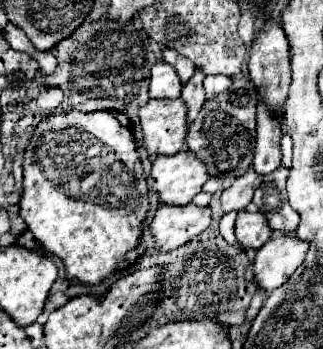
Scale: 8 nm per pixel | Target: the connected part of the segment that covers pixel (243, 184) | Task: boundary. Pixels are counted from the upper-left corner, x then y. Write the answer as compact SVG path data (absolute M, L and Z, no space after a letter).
M247 170L241 178L237 178L227 190L221 194L221 204L225 212L239 212L243 210L251 200L255 188L261 184L261 176L255 170Z

